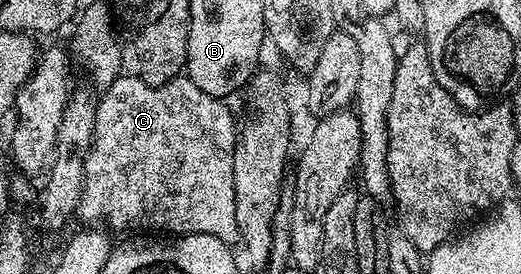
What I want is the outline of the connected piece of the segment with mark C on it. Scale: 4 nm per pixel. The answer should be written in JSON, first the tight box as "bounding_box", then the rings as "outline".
{"bounding_box":[76,74,239,246],"outline":[[[120,74],[113,82],[105,85],[103,96],[98,100],[96,110],[96,126],[94,140],[90,144],[90,152],[85,158],[84,178],[82,179],[82,193],[76,213],[80,221],[87,220],[87,225],[98,226],[103,220],[107,229],[115,228],[118,232],[126,232],[131,228],[134,234],[208,234],[212,238],[220,238],[220,242],[234,246],[239,243],[238,227],[236,226],[236,190],[232,182],[232,162],[234,161],[234,142],[236,139],[236,124],[230,113],[229,103],[223,102],[212,94],[204,94],[196,82],[183,74],[174,80],[164,82],[153,88],[148,86],[136,74]]]}

